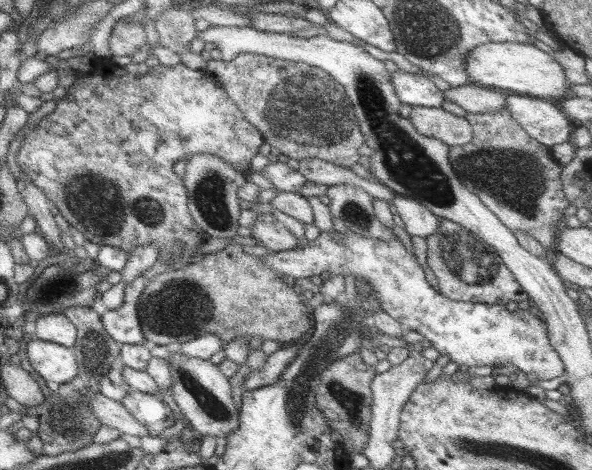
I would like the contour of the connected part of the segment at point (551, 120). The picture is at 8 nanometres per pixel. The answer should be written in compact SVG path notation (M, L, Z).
M506 95L505 107L531 138L547 147L567 142L571 120L551 101Z

